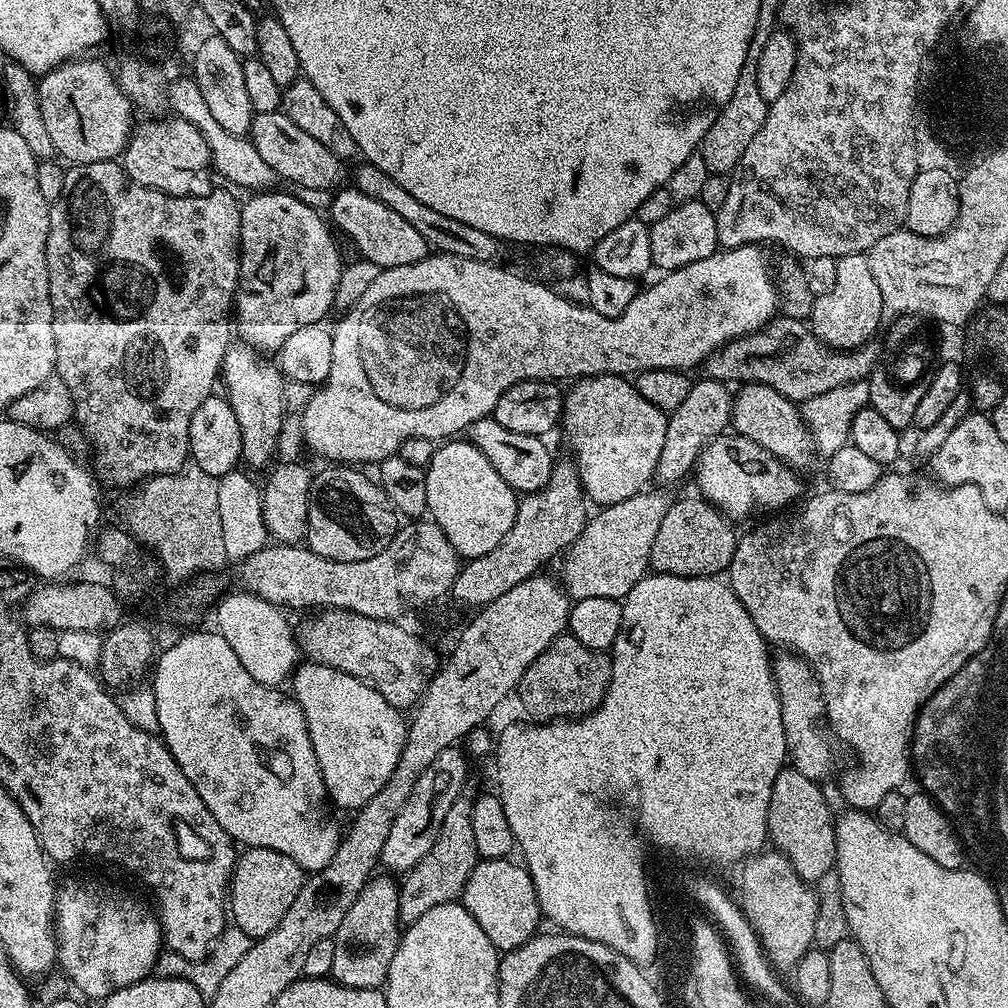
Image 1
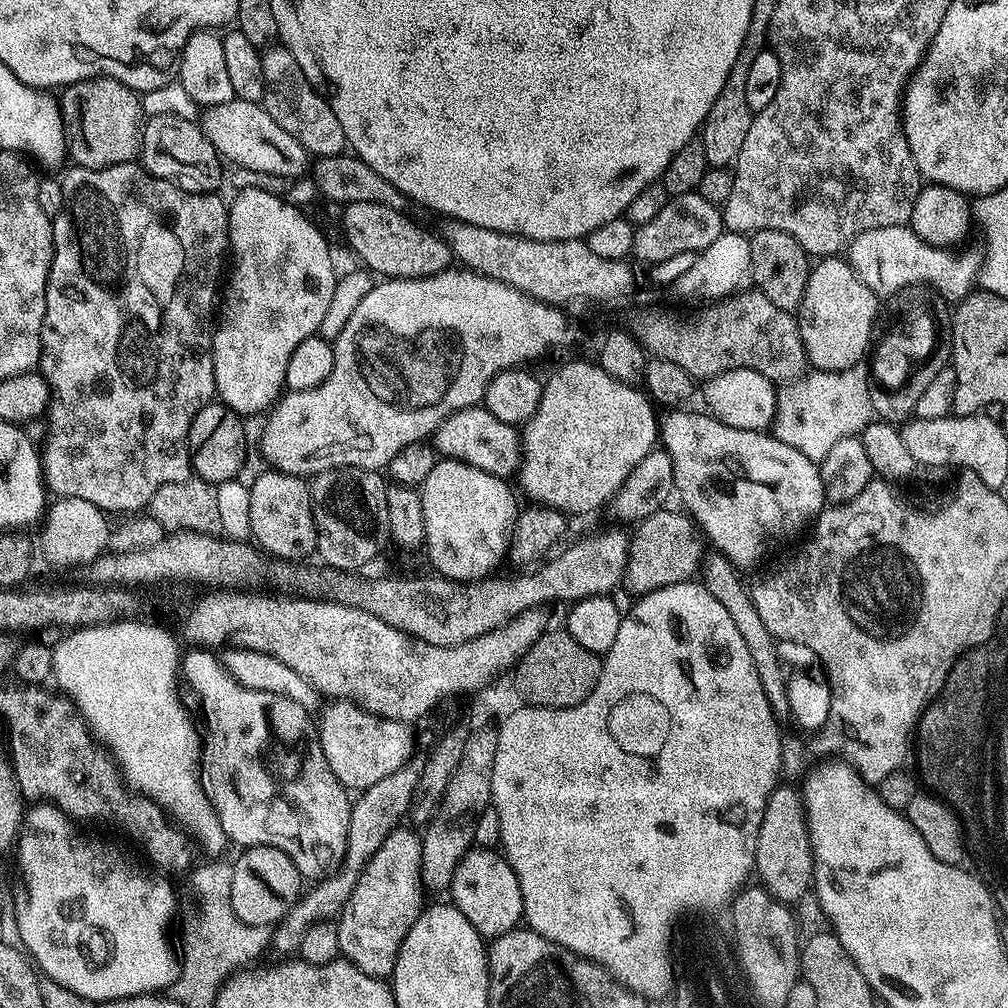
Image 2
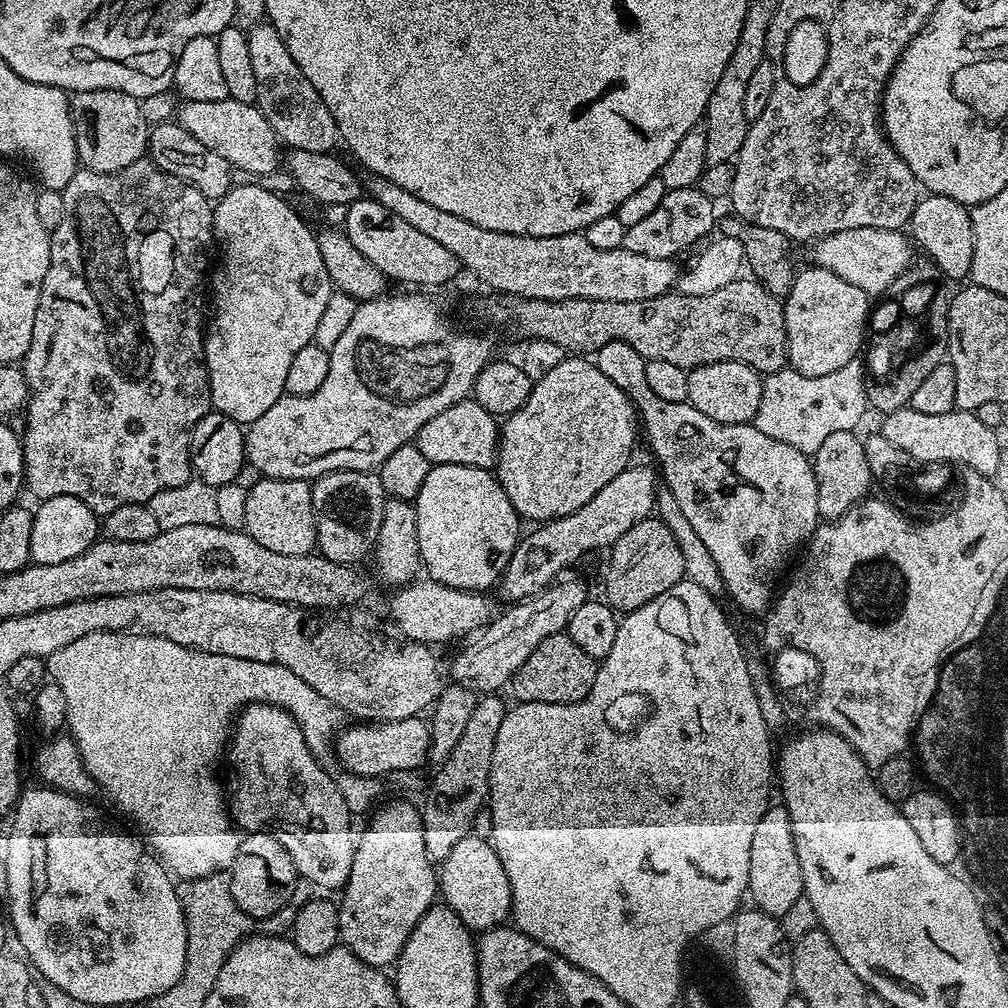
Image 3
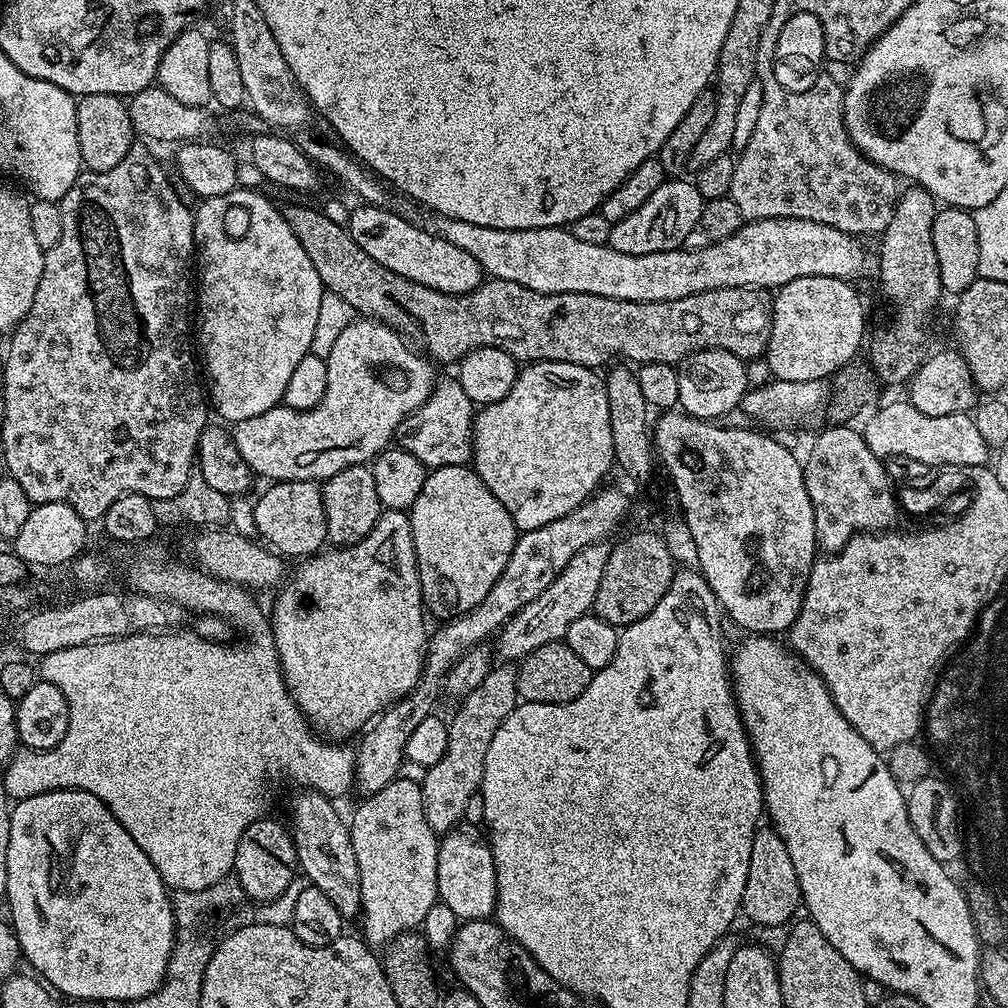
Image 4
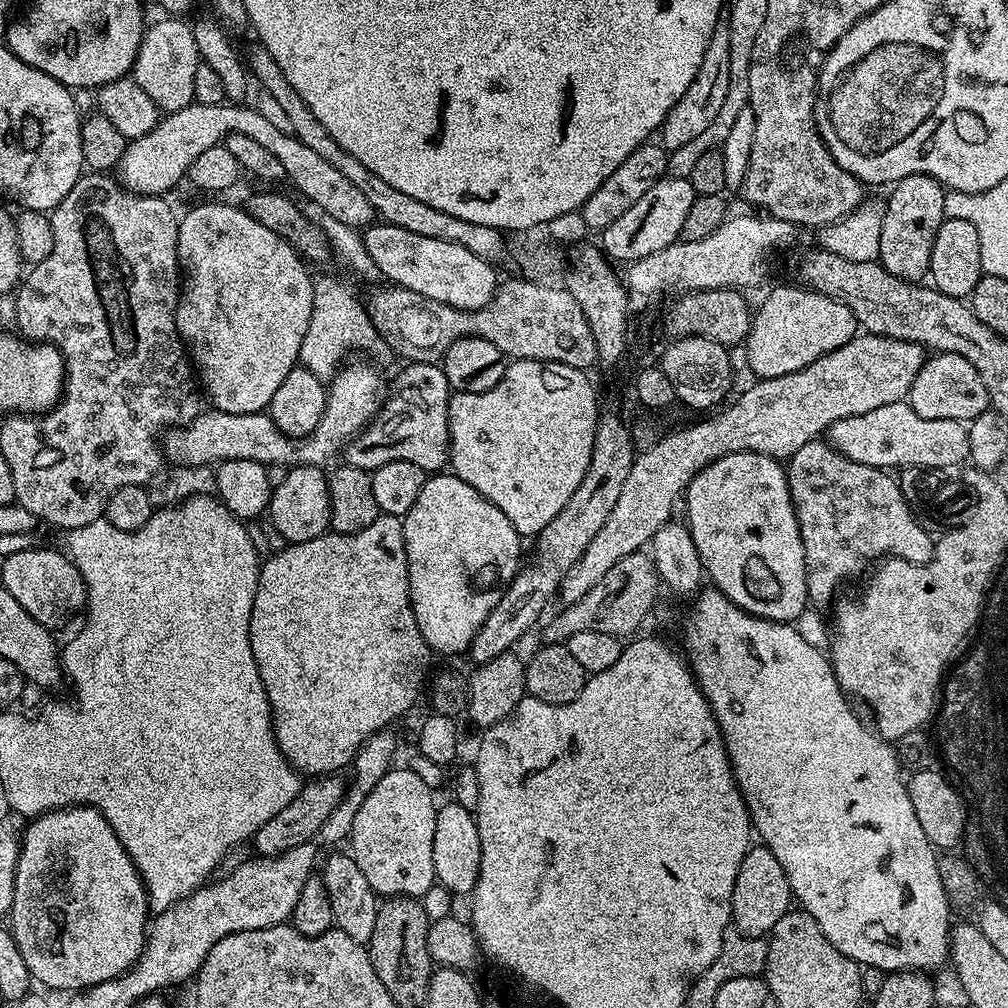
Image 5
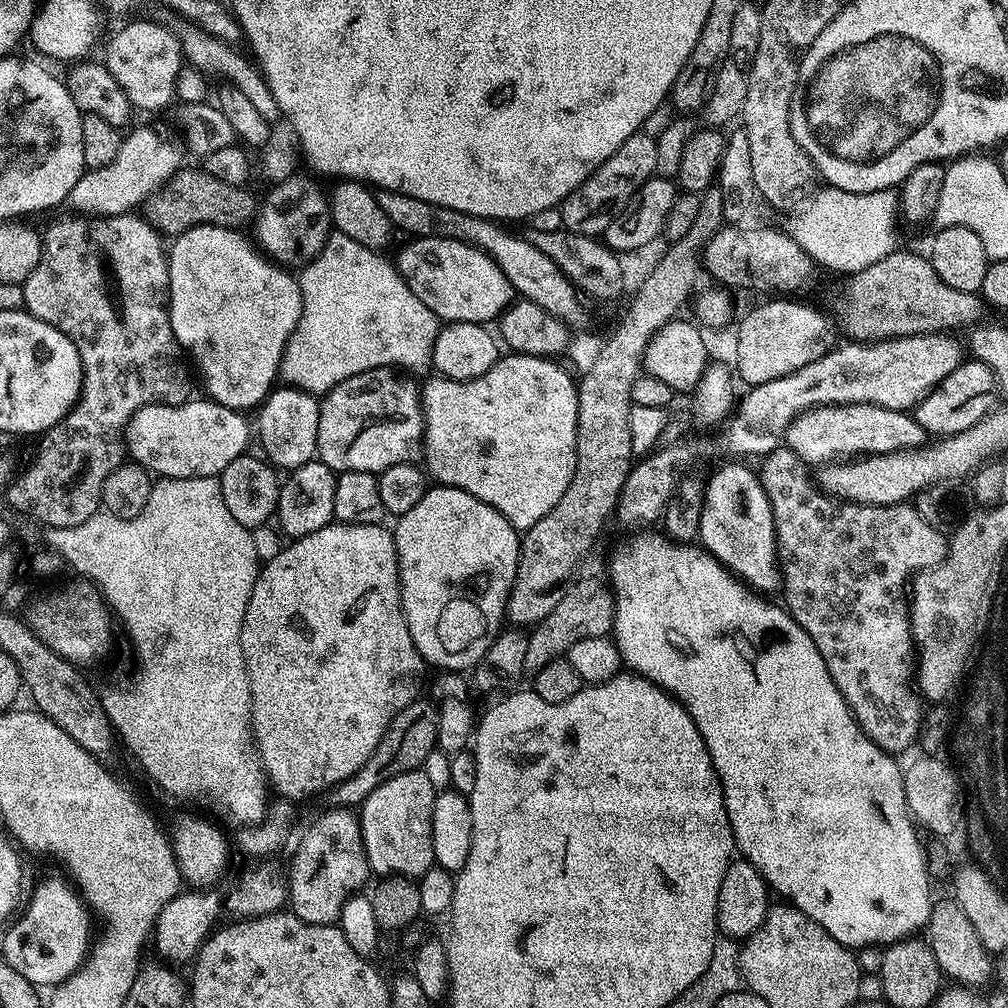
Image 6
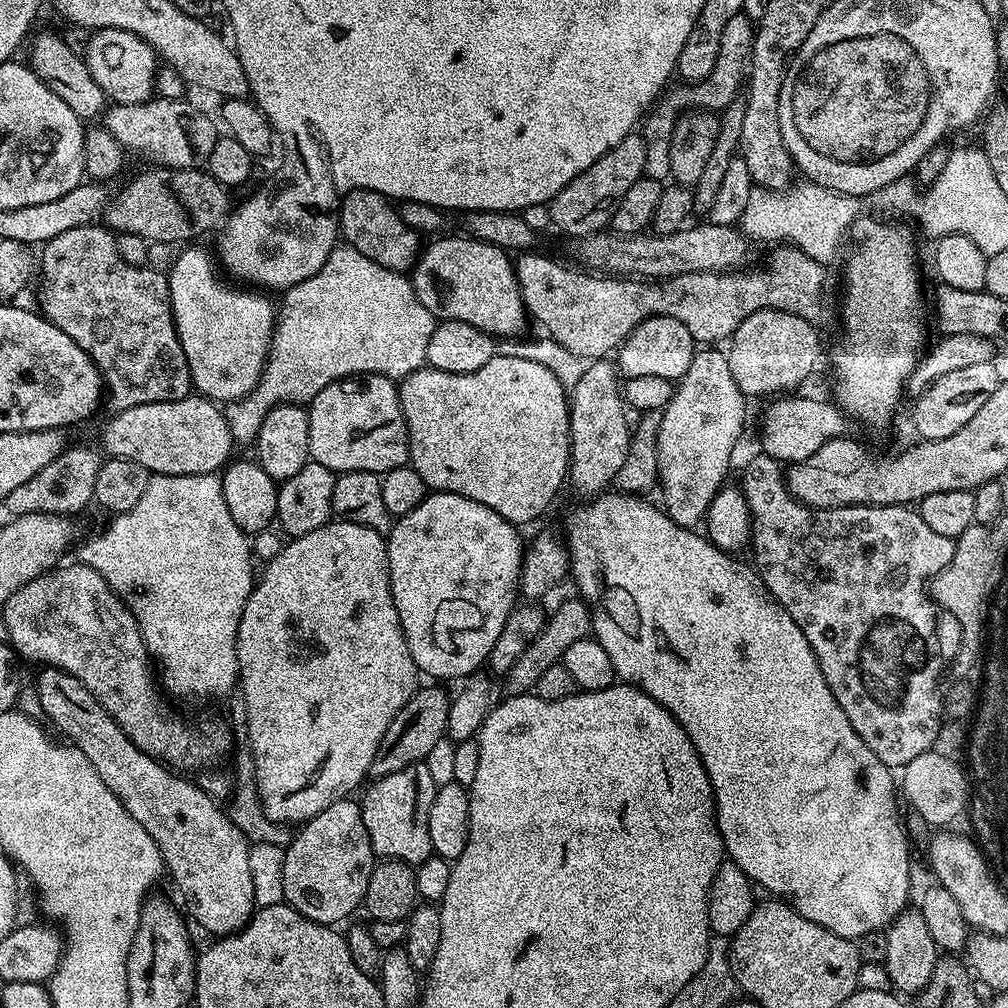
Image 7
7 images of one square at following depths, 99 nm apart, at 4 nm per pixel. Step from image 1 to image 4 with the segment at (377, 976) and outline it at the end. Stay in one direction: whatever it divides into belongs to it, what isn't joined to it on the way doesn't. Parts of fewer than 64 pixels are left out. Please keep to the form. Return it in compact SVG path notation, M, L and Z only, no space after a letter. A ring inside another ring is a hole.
M394 779L372 796L360 800L356 813L350 816L350 831L354 858L358 858L360 879L360 910L364 920L362 939L369 946L387 946L403 932L419 929L424 923L430 906L438 903L438 833L426 822L422 810L422 790L409 780Z

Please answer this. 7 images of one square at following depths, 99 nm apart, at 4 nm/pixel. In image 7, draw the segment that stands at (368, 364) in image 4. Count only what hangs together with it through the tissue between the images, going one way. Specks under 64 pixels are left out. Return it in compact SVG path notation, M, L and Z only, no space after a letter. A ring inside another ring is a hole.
M189 394L180 400L167 400L127 408L116 412L113 420L101 430L99 447L105 453L108 451L109 457L138 462L138 466L142 466L149 474L157 476L197 476L207 472L216 474L229 463L234 447L228 417L221 409L219 412L216 408L219 407L212 400L200 394Z

